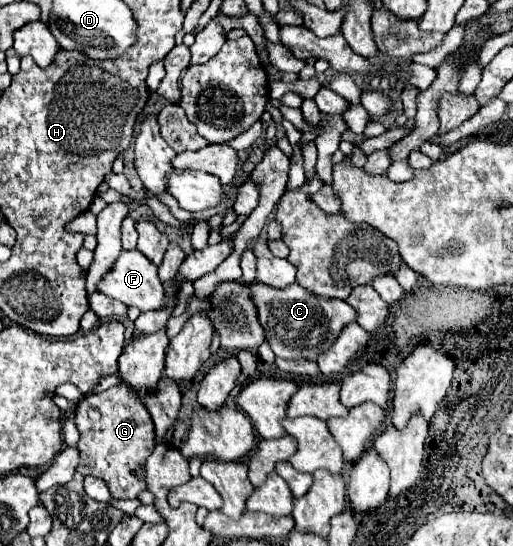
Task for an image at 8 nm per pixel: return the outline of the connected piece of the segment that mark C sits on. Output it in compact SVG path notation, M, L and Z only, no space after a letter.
M251 281L245 285L251 293L251 301L255 299L255 309L259 313L259 323L265 329L265 339L269 341L273 353L283 359L315 359L337 339L339 331L357 317L355 309L345 301L315 295L299 283L293 283L287 289L275 289L271 285L263 285L261 281Z

